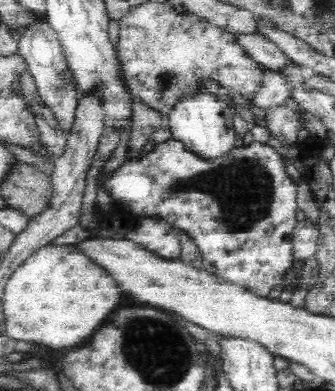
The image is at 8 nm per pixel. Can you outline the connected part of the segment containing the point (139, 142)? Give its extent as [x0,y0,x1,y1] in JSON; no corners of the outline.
[117,70,165,153]

